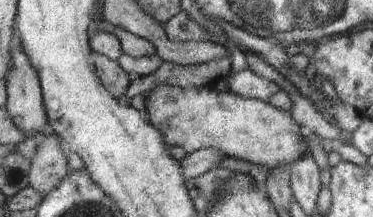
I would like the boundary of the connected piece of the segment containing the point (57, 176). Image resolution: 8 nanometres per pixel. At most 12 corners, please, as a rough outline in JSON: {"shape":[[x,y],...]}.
{"shape":[[57,133],[39,141],[31,187],[49,196],[71,171]]}

